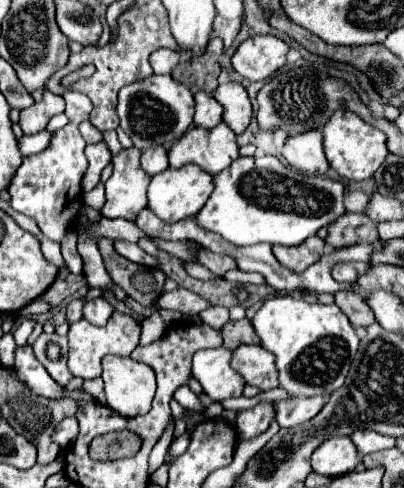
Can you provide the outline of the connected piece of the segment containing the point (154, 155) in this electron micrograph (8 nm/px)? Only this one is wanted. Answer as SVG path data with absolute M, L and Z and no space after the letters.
M155 146L155 148L149 148L141 154L141 168L149 174L149 176L155 176L159 172L163 172L167 168L167 150L163 146Z

